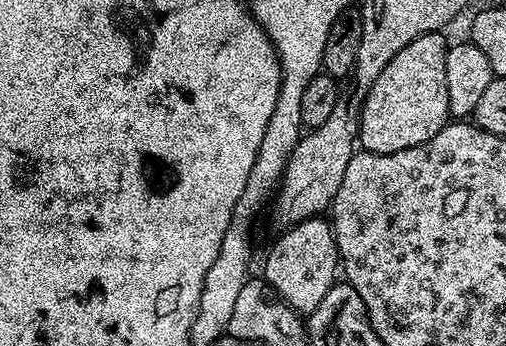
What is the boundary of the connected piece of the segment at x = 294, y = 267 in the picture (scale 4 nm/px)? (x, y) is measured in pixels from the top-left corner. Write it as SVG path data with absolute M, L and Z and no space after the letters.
M315 217L287 227L281 234L275 241L274 248L266 255L264 279L269 290L281 302L299 315L308 317L316 309L316 305L320 305L324 293L328 293L328 289L334 286L340 271L334 230L325 218Z

